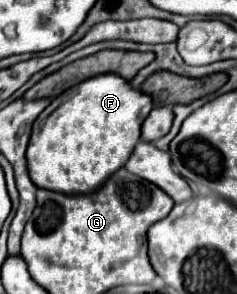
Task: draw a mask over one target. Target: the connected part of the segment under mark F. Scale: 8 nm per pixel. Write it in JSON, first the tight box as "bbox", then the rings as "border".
{"bbox":[27,74,153,194],"border":[[[113,74],[89,78],[73,90],[77,92],[57,106],[31,134],[27,166],[31,180],[39,188],[63,194],[89,194],[127,162],[141,138],[141,124],[153,102],[151,96]]]}

